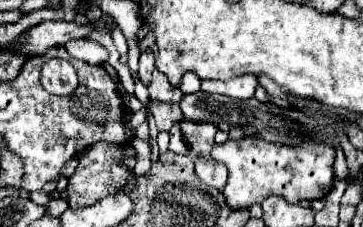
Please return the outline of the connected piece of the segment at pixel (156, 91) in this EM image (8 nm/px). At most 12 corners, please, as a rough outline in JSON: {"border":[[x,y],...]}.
{"border":[[157,67],[147,85],[151,101],[179,100],[181,89],[171,85]]}

